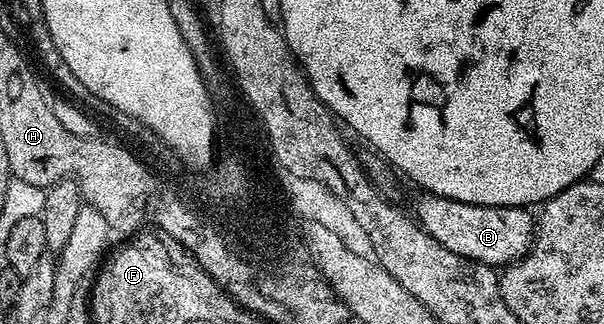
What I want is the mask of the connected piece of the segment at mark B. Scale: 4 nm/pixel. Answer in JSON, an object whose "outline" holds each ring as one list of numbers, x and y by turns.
{"outline":[[427,192,419,195,416,214,419,225,442,248,450,248,472,262,484,262,493,268,504,268,520,261,534,241,534,218,523,206,479,206,469,202,455,202]]}

